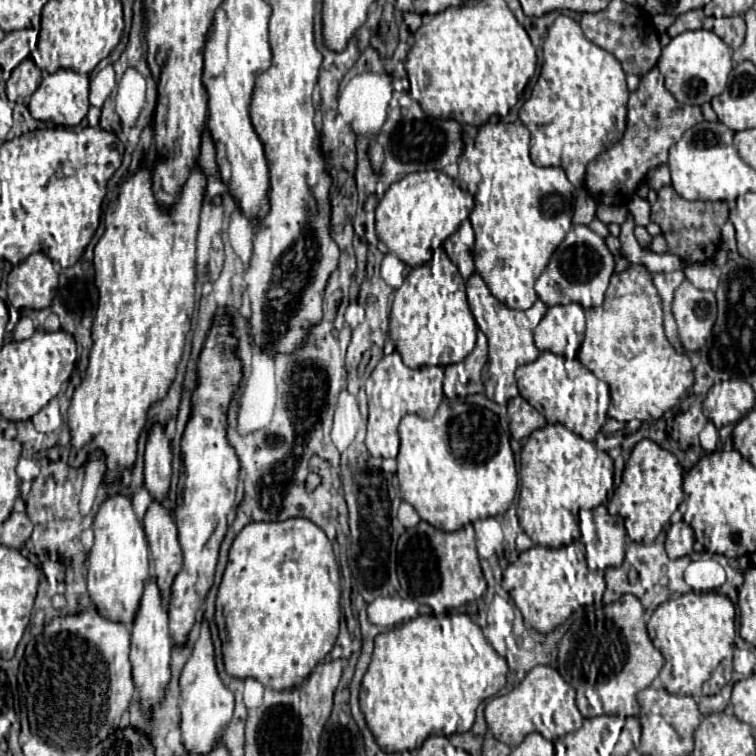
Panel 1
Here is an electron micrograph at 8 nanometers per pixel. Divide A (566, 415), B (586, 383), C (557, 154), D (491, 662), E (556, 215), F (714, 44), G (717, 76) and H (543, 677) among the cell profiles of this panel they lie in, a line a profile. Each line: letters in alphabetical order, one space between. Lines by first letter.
A B
C
D
E
F G
H

